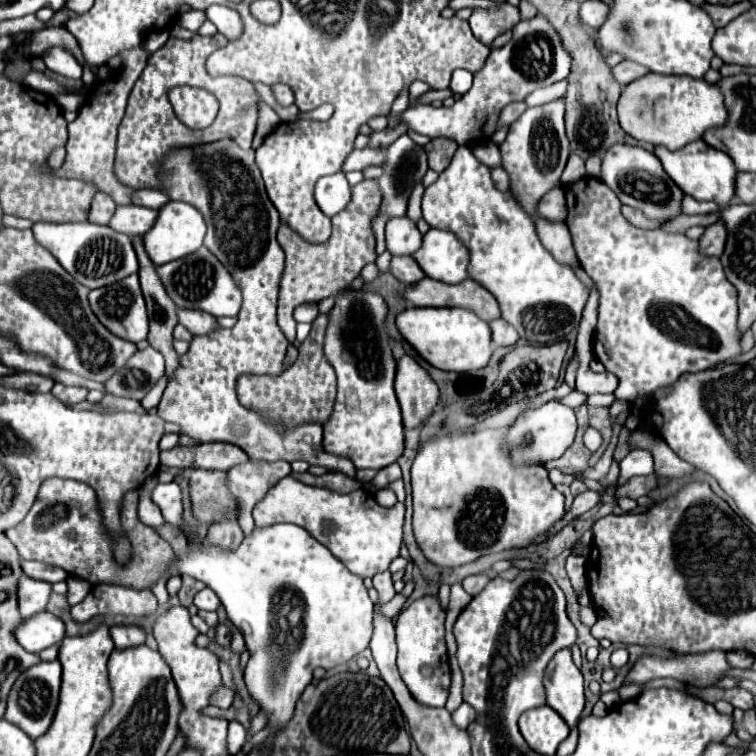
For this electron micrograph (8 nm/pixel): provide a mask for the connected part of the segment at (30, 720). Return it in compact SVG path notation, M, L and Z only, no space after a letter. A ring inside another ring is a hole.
M39 661L37 665L29 667L17 677L17 681L13 683L9 691L5 719L21 727L31 739L41 737L53 721L57 701L59 701L59 685L61 685L61 663L59 661Z

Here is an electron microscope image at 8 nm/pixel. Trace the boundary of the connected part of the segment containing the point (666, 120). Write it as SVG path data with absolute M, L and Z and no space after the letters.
M649 73L633 83L629 83L623 89L623 95L619 97L617 103L619 111L619 123L625 133L629 133L637 141L645 141L651 145L665 145L669 151L677 151L685 147L687 143L699 139L705 129L709 127L721 127L727 119L727 109L723 107L723 99L719 95L719 89L705 79L693 79L693 77L679 77L679 75L659 75L659 73Z

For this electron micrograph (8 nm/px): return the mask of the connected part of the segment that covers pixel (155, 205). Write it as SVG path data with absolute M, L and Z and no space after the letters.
M139 189L139 191L133 191L133 197L131 197L131 203L143 205L149 209L161 209L167 201L169 201L169 197L155 189Z

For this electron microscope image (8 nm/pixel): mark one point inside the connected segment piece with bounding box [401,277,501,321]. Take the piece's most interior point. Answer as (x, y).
(426, 293)

